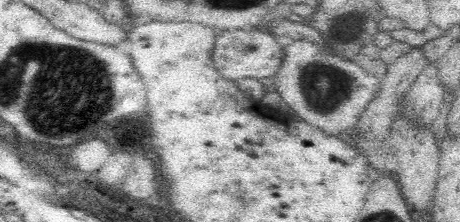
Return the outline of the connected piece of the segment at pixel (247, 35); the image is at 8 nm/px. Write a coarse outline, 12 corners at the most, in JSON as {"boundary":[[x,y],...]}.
{"boundary":[[262,27],[216,37],[216,70],[226,79],[268,78],[285,49]]}

